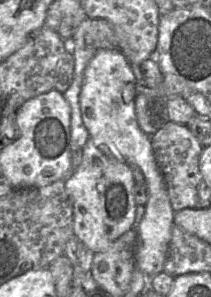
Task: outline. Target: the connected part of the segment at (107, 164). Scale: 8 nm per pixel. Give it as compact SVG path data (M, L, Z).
M92 138L83 147L83 159L79 167L64 180L71 197L74 236L94 253L106 251L123 233L134 227L137 204L133 188L135 179L128 163L107 157L93 143Z

